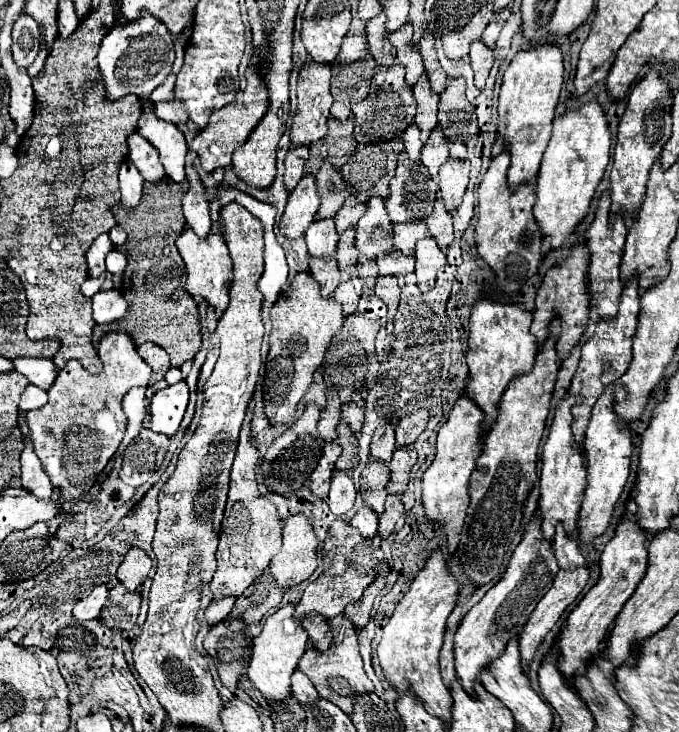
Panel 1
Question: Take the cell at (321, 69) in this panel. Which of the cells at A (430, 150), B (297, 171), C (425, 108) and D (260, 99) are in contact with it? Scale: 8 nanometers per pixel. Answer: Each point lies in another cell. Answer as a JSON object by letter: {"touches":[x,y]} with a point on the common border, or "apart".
{"A":"apart","B":{"touches":[300,144]},"C":"apart","D":"apart"}

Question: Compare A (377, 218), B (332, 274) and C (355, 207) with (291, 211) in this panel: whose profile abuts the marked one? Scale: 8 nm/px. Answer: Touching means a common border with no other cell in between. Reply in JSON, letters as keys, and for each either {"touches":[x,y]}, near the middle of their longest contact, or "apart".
{"A":"apart","B":"apart","C":"apart"}

